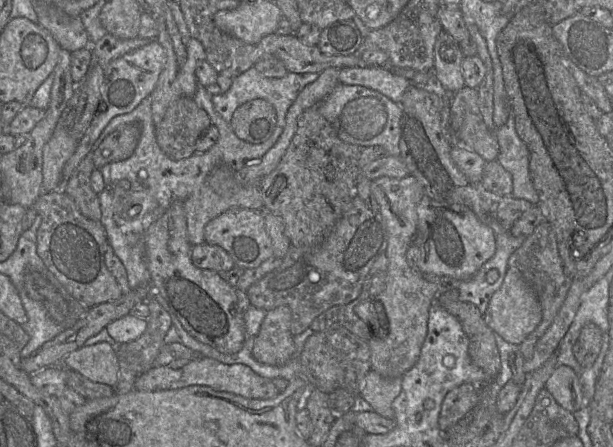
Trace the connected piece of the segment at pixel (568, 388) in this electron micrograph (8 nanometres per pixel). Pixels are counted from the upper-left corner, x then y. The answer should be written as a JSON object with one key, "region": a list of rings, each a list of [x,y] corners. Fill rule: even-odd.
{"region":[[[558,365],[546,381],[544,389],[549,391],[561,407],[571,413],[586,406],[579,375],[568,366]]]}

